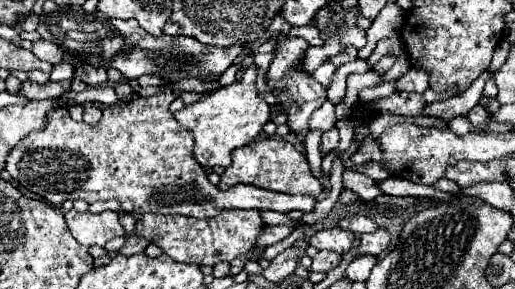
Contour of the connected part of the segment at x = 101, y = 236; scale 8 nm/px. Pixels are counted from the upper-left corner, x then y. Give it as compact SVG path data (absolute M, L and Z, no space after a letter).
M69 210L65 214L65 222L73 238L85 246L105 246L107 240L115 236L125 236L125 230L119 222L119 214L113 210L101 214Z

